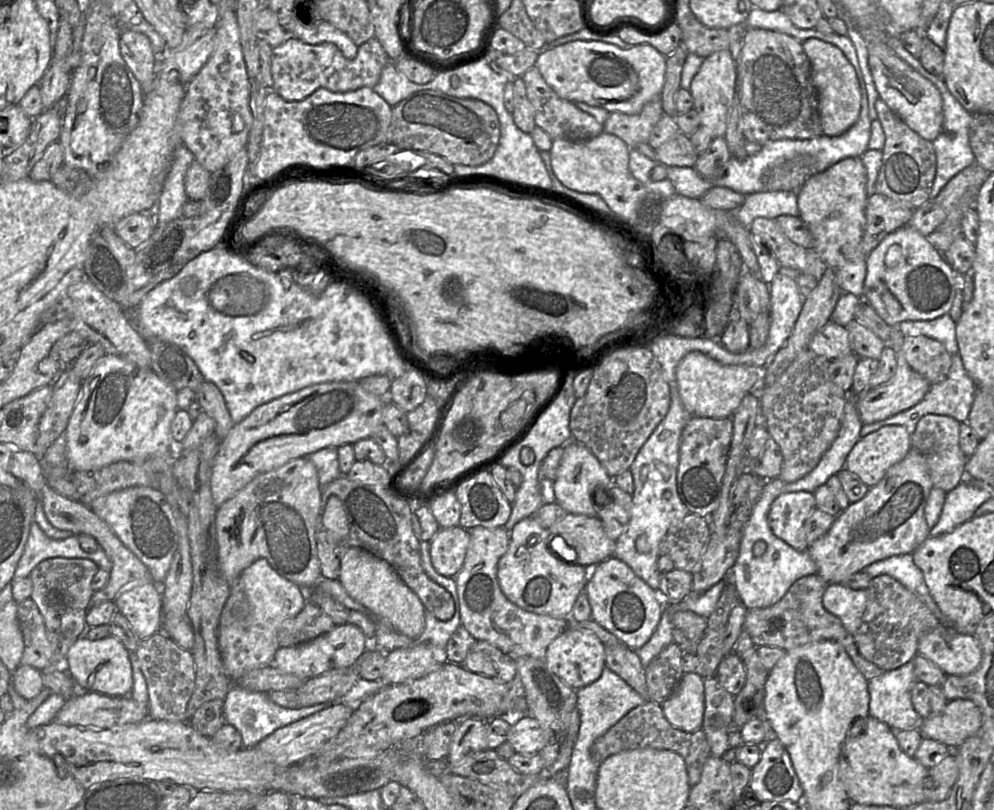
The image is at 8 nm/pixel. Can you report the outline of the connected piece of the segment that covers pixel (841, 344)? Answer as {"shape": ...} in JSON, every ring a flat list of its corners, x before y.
{"shape":[[832,320,812,336,809,349,831,361,853,352,848,330]]}

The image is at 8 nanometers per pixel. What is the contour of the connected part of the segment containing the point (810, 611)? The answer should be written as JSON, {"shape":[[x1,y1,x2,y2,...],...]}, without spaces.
{"shape":[[818,574,804,576,795,581,776,604,767,608,748,609,743,629,748,632,754,645,778,647,785,651,822,640,831,640,844,647,857,669,869,681,885,671,861,656,853,635,849,634,841,620,828,612,822,602,827,583]]}

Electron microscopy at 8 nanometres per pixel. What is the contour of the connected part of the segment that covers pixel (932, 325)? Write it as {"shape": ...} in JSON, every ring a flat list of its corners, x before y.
{"shape":[[949,313,934,320,902,321,898,327,904,337,927,336,942,343,951,355,959,353,956,325]]}

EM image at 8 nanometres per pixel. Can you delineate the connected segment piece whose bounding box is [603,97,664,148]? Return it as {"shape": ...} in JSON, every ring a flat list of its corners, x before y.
{"shape":[[659,97,647,103,638,114,611,112,603,124,604,131,622,139,629,148,635,148,640,143,648,143,653,128,663,114]]}

